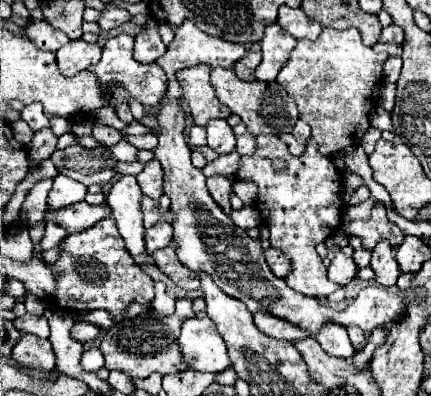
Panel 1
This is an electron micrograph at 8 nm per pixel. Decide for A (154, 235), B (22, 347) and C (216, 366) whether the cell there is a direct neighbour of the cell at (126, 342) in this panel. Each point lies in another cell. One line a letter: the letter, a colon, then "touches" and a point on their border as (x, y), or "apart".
A: apart
B: apart
C: touches (180, 348)

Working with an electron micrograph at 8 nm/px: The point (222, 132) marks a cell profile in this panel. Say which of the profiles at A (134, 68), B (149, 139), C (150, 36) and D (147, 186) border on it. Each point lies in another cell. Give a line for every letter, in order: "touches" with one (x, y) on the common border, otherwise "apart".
A: apart
B: apart
C: apart
D: apart

